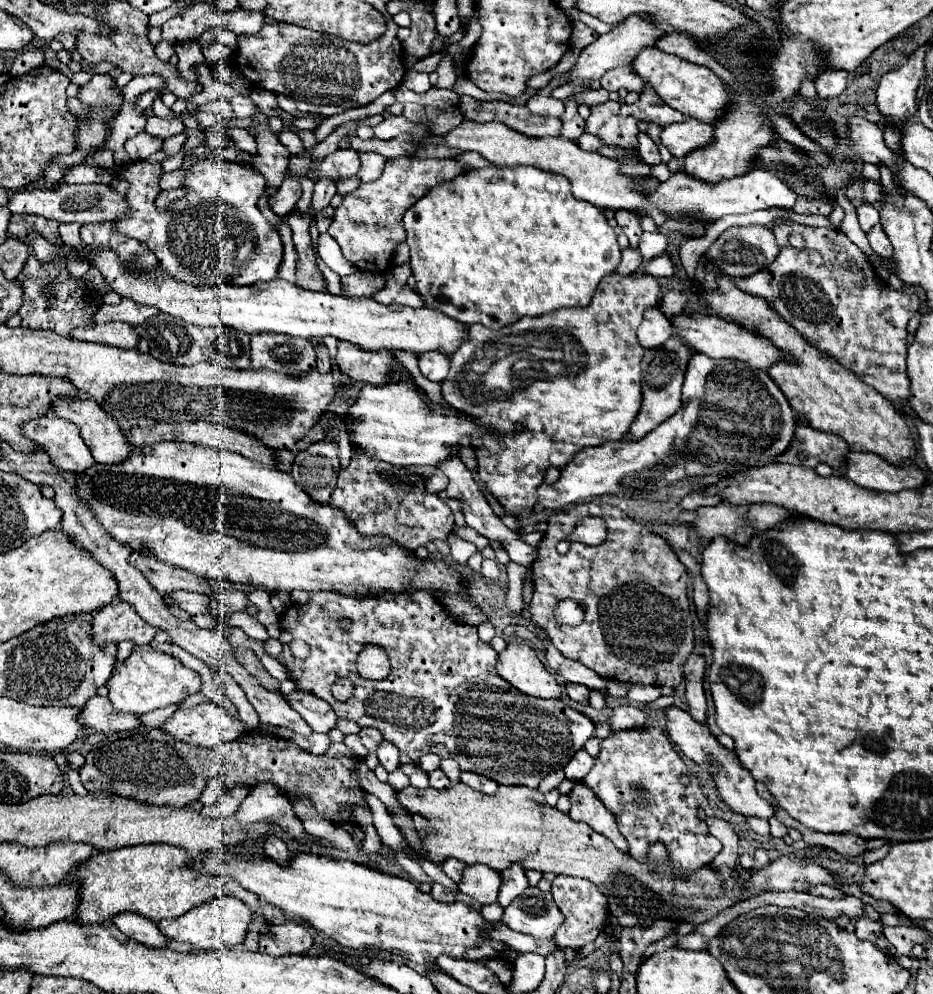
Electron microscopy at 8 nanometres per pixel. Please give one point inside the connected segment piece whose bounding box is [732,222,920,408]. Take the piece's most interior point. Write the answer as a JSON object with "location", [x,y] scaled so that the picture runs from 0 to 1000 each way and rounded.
{"location":[889,294]}

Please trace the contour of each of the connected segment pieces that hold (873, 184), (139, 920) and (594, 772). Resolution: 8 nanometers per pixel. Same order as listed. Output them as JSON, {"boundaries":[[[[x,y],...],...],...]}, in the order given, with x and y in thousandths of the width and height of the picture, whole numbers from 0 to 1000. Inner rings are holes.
{"boundaries":[[[[928,181],[926,183],[926,195],[928,195],[928,199],[930,199],[932,205],[941,203],[945,199],[945,185],[939,183],[939,181]]],[[[129,918],[120,924],[120,928],[126,932],[129,938],[133,938],[137,944],[141,944],[146,948],[152,948],[154,952],[174,954],[180,948],[163,926],[148,922],[144,918]]],[[[697,728],[692,731],[667,734],[658,736],[652,742],[643,746],[643,759],[635,771],[635,775],[626,781],[626,789],[645,805],[645,809],[660,821],[662,833],[667,841],[673,845],[675,859],[690,867],[697,849],[710,847],[714,849],[716,863],[720,867],[720,873],[727,875],[729,881],[737,881],[740,877],[746,877],[748,873],[761,869],[765,861],[774,855],[774,849],[759,837],[757,825],[748,821],[748,813],[755,817],[763,817],[746,783],[740,783],[740,789],[733,791],[729,787],[729,779],[737,777],[733,765],[722,757],[718,743],[714,736],[705,729]]]]}

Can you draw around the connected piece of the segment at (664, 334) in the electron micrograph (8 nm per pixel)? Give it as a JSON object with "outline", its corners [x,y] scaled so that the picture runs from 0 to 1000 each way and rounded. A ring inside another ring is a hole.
{"outline":[[[705,308],[697,310],[684,330],[684,342],[688,350],[703,350],[703,346],[710,346],[712,342],[716,342],[716,338],[720,338],[720,326]]]}

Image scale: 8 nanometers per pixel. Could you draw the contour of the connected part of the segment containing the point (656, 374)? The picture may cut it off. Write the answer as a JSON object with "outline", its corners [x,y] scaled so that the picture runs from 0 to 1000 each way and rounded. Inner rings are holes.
{"outline":[[[722,340],[712,344],[712,350],[714,350],[716,356],[720,356],[716,362],[712,362],[712,352],[705,354],[703,358],[701,358],[701,352],[690,352],[690,358],[688,358],[688,408],[686,408],[686,416],[682,419],[680,427],[675,429],[673,439],[669,441],[671,445],[688,443],[705,427],[710,427],[714,421],[725,416],[729,406],[731,406],[729,404],[729,392],[731,392],[733,374],[735,374],[735,368],[737,368],[740,350],[733,348],[733,346],[727,346]]]}

